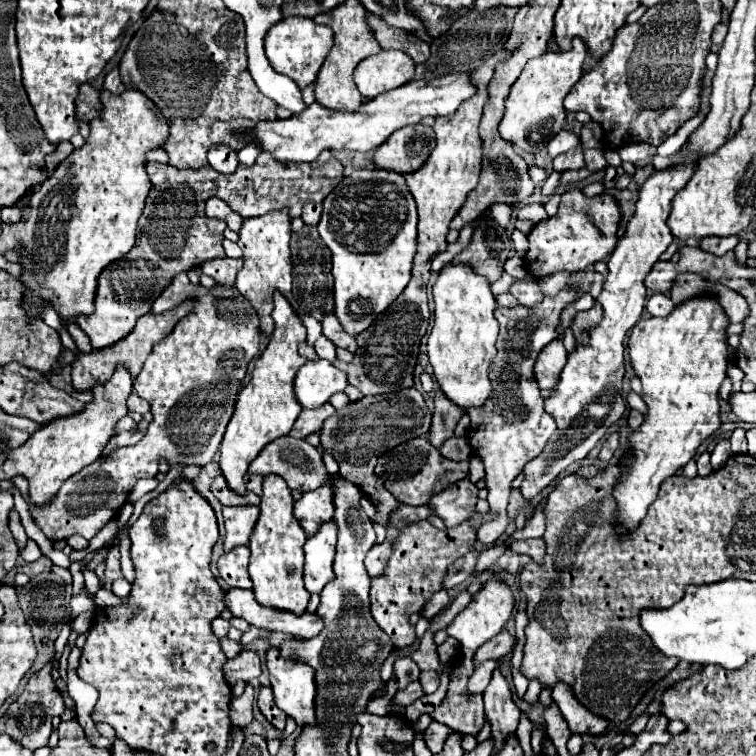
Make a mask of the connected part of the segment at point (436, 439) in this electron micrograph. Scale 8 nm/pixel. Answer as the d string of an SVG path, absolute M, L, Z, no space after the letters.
M437 389L435 413L433 413L433 423L431 423L431 431L429 431L431 445L439 447L445 439L453 437L453 431L455 431L459 419L463 417L463 413L465 413L465 409L457 409L457 405L453 405L453 401L443 397L441 389Z

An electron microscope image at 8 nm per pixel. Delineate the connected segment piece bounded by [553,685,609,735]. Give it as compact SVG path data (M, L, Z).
M565 685L553 687L553 701L559 705L563 717L567 719L571 733L605 733L609 721L595 713L589 713L589 709L577 703L577 697L573 697L573 693L565 689Z

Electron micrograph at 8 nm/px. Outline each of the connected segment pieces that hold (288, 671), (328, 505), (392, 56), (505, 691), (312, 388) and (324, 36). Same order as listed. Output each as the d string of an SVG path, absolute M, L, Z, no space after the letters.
M275 647L267 651L267 669L271 675L275 705L287 715L291 715L297 721L297 725L313 725L315 723L313 669L293 659L283 659Z
M339 473L329 475L329 481L321 485L321 489L313 489L303 493L303 497L295 503L295 517L307 535L313 535L323 521L333 517L333 481L343 479Z
M381 51L355 67L355 83L361 95L377 97L383 91L405 85L413 79L415 63L403 51Z
M499 669L493 671L491 683L483 691L483 701L485 701L485 717L491 721L491 735L495 741L495 749L501 749L505 737L513 733L519 725L521 711L513 703L513 693L511 685L503 677Z
M325 359L305 363L295 377L295 397L303 409L317 409L317 407L325 405L333 393L343 391L345 387L347 387L347 375Z
M287 17L273 25L265 35L265 55L277 73L291 77L301 89L315 81L319 67L333 47L333 31L327 25L317 25L307 17Z

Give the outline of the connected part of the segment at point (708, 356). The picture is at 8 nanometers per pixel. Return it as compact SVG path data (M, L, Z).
M699 295L683 301L681 305L675 305L675 309L667 317L647 317L633 327L629 339L629 357L637 377L643 383L643 401L647 403L647 415L645 423L637 431L633 431L629 439L633 459L623 473L625 477L621 477L621 481L615 485L619 525L623 525L625 529L633 529L645 517L647 507L657 499L659 485L695 455L703 439L719 429L721 419L717 395L727 371L727 327L729 317L725 317L725 311L721 309L721 305L717 305L717 297L709 295Z

